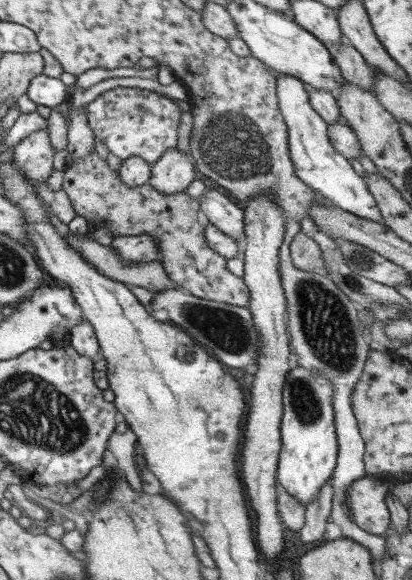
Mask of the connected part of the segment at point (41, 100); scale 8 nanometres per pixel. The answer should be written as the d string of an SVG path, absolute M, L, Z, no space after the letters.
M39 75L30 79L25 95L35 104L60 109L68 99L66 87L56 78Z

